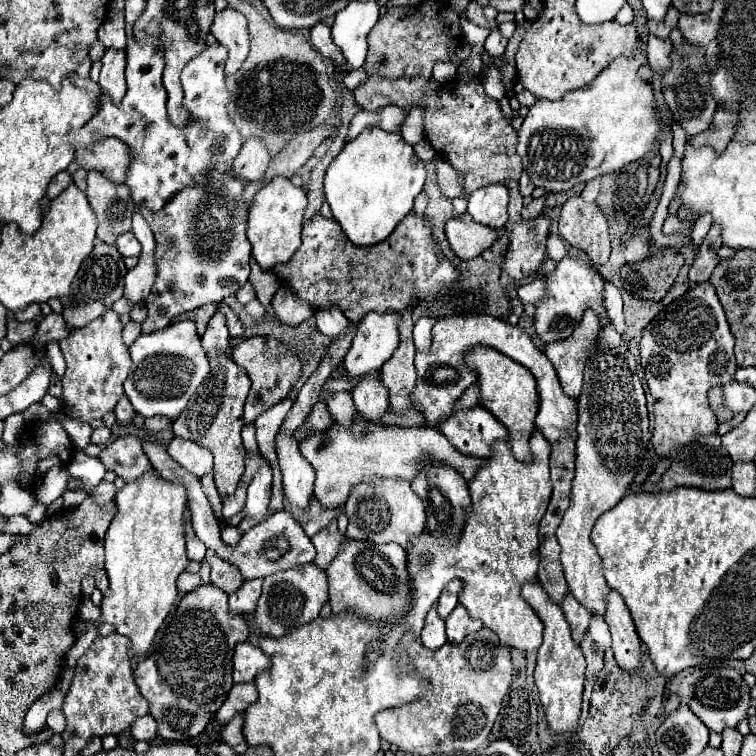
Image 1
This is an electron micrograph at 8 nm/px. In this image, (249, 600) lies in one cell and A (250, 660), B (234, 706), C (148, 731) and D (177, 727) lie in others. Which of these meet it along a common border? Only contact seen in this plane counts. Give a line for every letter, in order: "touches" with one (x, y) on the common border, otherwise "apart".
A: apart
B: apart
C: apart
D: touches (230, 609)

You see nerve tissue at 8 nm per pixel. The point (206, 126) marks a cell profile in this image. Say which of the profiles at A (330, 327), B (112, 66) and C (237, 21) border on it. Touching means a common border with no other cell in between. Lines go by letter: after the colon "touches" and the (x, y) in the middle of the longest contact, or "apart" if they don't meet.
A: apart
B: touches (125, 83)
C: touches (226, 56)

